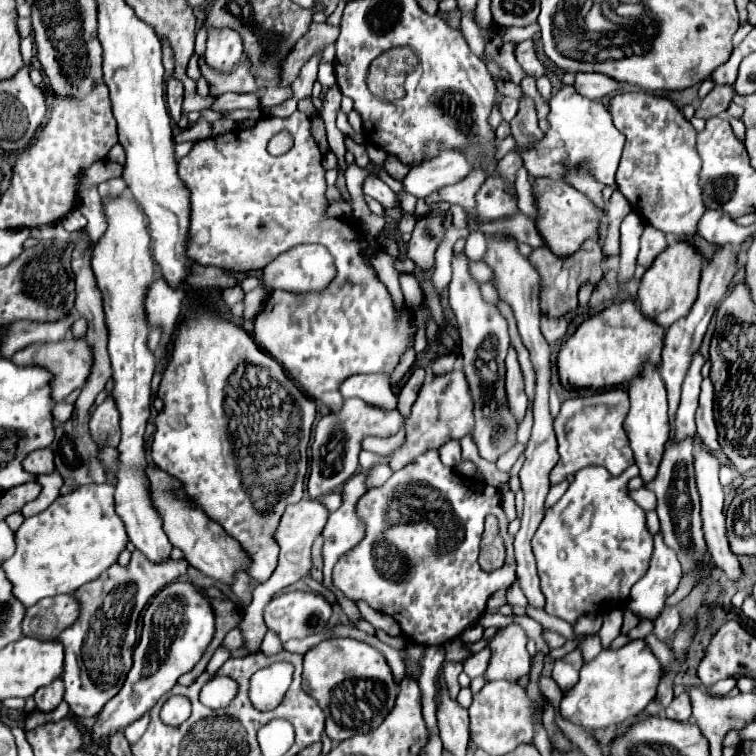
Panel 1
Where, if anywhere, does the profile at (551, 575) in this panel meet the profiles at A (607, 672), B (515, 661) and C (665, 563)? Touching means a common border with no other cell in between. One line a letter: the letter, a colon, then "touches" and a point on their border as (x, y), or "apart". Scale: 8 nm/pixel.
A: apart
B: apart
C: touches (648, 564)

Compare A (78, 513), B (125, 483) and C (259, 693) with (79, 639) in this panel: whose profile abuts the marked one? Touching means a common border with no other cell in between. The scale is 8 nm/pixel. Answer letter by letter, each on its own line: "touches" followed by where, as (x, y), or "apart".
A: touches (95, 579)
B: touches (148, 557)
C: apart

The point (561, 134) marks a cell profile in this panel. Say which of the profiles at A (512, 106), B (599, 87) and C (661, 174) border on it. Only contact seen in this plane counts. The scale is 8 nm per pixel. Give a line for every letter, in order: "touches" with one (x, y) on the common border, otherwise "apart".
A: apart
B: touches (586, 97)
C: touches (623, 136)

